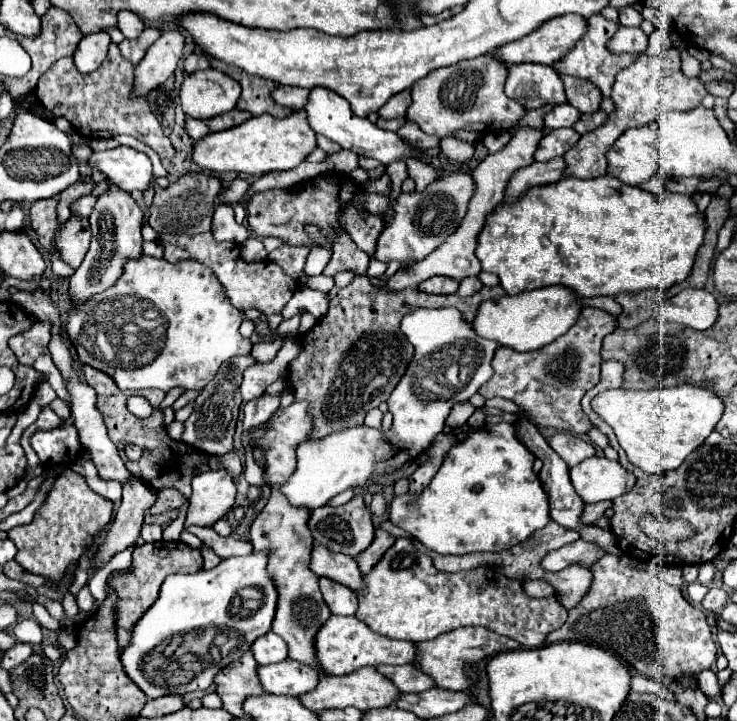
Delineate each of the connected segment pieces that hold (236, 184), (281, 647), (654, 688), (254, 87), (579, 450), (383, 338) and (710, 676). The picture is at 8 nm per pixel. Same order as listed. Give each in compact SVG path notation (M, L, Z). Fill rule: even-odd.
M236 178L236 180L232 182L232 186L228 186L228 190L220 196L220 200L226 200L226 202L240 202L248 188L250 188L250 182L248 182L248 180Z
M274 632L258 638L258 642L254 642L252 646L252 652L258 664L274 664L274 662L282 662L288 658L286 642Z
M634 675L631 678L631 690L638 693L649 693L660 696L660 698L664 700L674 700L676 701L674 694L668 688L662 686L660 683L652 680L650 678L646 678L642 675Z
M212 60L212 68L226 72L226 74L230 74L234 80L240 82L240 86L242 86L242 98L240 98L240 102L238 102L238 108L252 112L252 116L272 114L272 116L276 116L276 118L286 118L286 116L292 114L288 108L278 106L278 104L270 98L270 92L278 86L276 82L264 80L264 78L260 78L260 76L252 76L252 74L248 74L248 72L244 72L244 70L236 70L234 66L222 64L222 62L218 62L218 60Z
M558 432L552 438L548 438L548 444L552 446L552 450L572 468L578 462L594 456L594 446L588 444L586 440L566 434L566 432Z
M346 230L334 238L332 250L334 254L324 268L324 274L334 276L340 270L354 270L356 278L330 300L324 318L320 318L306 334L296 336L300 354L290 362L286 380L294 392L294 402L308 402L314 422L310 440L324 438L326 434L350 426L362 426L366 412L388 400L414 356L414 348L400 330L400 320L412 310L412 306L406 304L404 292L374 290L366 278L370 256L352 242Z
M702 670L698 676L698 684L700 684L700 690L710 698L720 694L720 684L716 682L716 674L712 670Z

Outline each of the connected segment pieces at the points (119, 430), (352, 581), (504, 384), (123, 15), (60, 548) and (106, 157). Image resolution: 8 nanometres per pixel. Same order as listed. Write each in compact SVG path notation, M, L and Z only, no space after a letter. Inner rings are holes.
M84 366L82 368L84 372L84 380L88 386L92 386L96 390L96 402L98 402L98 412L102 414L104 418L104 424L108 428L108 436L110 440L114 442L114 446L118 448L118 454L122 456L126 468L142 478L152 490L164 490L164 488L176 488L180 490L186 498L190 498L190 480L198 474L198 472L204 472L204 470L218 470L218 468L224 468L232 474L234 480L240 478L242 474L242 462L238 458L236 452L228 452L226 456L222 456L222 460L216 460L214 456L208 456L208 454L202 454L182 442L174 442L168 434L166 434L166 428L162 424L162 410L154 410L152 416L148 418L136 418L128 408L126 408L126 400L132 396L128 392L122 392L118 390L118 386L114 384L114 380L92 368L92 366ZM126 444L136 444L142 448L142 458L138 462L130 462L124 454L124 446ZM180 462L180 464L176 464Z
M314 544L312 556L310 556L310 568L314 570L314 574L336 580L352 588L354 592L362 588L362 572L358 570L356 560L346 554L332 554L332 550L322 544Z
M582 308L578 322L554 342L532 352L514 352L512 348L498 348L492 358L494 376L480 388L484 398L502 396L512 400L534 426L568 430L574 434L588 434L592 422L580 408L582 396L600 380L600 346L606 334L614 332L618 320L600 308Z
M120 12L118 14L118 30L126 38L136 38L144 30L144 22L140 16L134 16L132 12Z
M70 468L64 470L60 476L54 478L50 494L46 494L46 502L34 514L42 520L14 526L8 532L8 538L18 548L16 562L26 572L40 574L50 582L58 582L60 578L64 578L64 572L72 564L72 560L78 560L86 546L92 544L94 536L110 522L112 506L114 504L108 498L102 498L88 488L84 476L76 474Z
M118 146L112 150L96 152L90 158L90 166L98 168L104 176L108 176L122 190L148 190L152 184L152 162L144 152L132 150L128 146Z

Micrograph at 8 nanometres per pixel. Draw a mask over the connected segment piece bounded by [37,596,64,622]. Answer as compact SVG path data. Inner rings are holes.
M44 596L38 597L37 602L42 604L53 618L60 622L62 621L64 618L64 609L60 602L53 601Z

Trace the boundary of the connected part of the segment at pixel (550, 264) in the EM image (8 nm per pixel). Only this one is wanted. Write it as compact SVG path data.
M612 176L592 180L562 178L548 186L530 188L518 204L500 204L496 212L488 216L478 236L476 256L482 262L482 270L500 278L506 294L552 284L570 288L578 298L616 296L620 292L638 294L642 290L666 292L690 276L698 248L704 242L704 232L706 218L690 196L669 191L650 194Z

